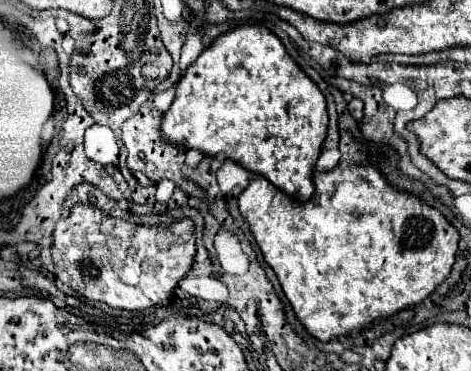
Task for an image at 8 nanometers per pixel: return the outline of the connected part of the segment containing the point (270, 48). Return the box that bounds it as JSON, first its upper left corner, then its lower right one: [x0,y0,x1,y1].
[162,26,328,202]

